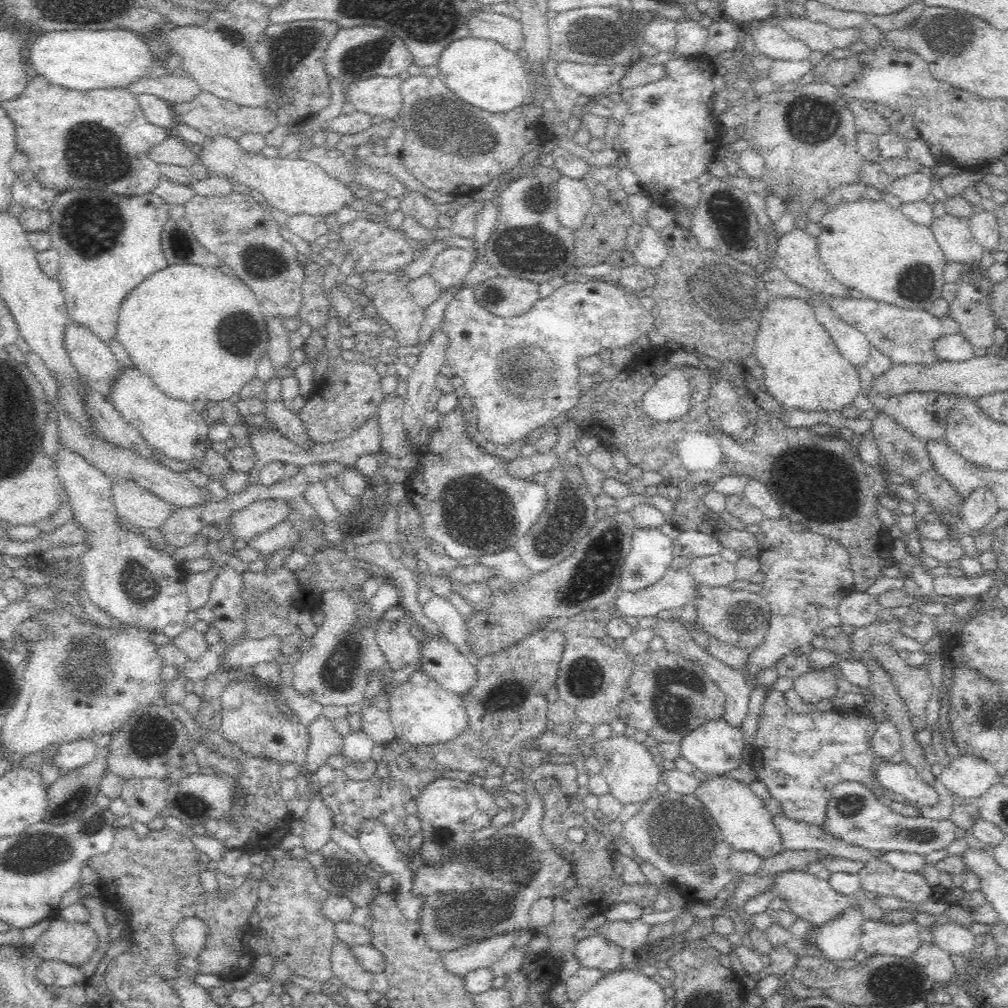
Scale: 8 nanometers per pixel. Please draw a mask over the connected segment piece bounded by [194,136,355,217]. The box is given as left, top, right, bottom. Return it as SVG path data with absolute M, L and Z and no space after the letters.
M212 136L206 138L202 145L194 146L198 154L198 162L208 169L209 176L232 178L244 184L252 191L264 196L268 205L288 215L308 214L314 217L335 215L345 207L351 207L353 193L348 185L336 178L327 175L316 163L300 158L266 157L261 154L252 154L240 150L238 142L227 136Z

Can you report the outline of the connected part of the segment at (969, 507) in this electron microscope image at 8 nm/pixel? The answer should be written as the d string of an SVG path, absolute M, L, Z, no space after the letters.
M990 487L975 488L959 511L960 525L968 532L980 532L990 524L992 517L999 510L996 496Z

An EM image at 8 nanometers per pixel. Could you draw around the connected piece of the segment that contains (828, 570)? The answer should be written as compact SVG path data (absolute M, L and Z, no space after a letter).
M784 514L777 519L763 518L759 524L759 530L764 533L764 539L760 543L761 551L758 560L761 571L765 574L764 581L760 584L760 594L766 599L771 609L771 617L764 642L758 648L749 651L745 662L746 671L750 675L759 674L768 667L774 667L778 659L784 655L796 653L800 646L811 644L812 640L829 626L841 625L837 608L840 601L852 591L853 572L850 568L851 558L848 551L840 546L838 541L816 533L813 528L793 532L790 524L791 521Z

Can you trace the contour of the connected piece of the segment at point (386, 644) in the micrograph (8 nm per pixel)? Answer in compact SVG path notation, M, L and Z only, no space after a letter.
M408 618L378 620L375 641L392 672L421 663L421 642L410 633L411 626L412 622Z

